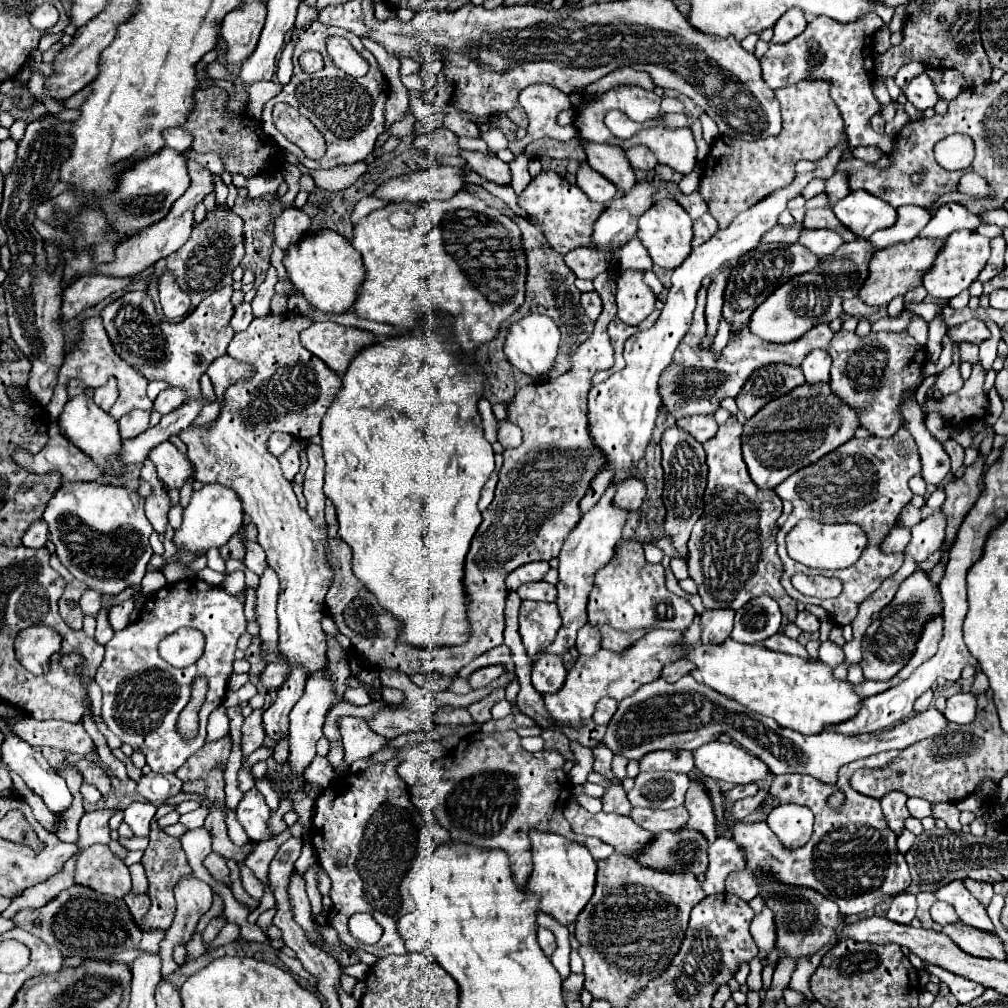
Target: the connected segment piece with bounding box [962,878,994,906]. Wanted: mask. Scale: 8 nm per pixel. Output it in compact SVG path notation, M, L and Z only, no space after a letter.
M964 878L962 882L964 882L964 886L966 886L984 906L990 904L990 900L992 900L992 896L994 896L992 884L988 884L988 882L976 882L976 880L972 880L972 878Z

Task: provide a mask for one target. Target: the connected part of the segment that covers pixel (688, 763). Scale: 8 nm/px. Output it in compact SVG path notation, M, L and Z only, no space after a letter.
M656 750L640 760L640 772L672 770L690 774L694 770L694 756L688 750Z

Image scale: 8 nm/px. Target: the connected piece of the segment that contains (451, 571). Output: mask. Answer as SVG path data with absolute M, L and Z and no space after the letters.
M422 322L412 336L396 336L386 338L384 342L378 342L374 346L364 348L350 364L348 372L342 376L342 390L336 396L336 402L328 408L320 436L322 436L322 450L326 458L326 472L324 472L324 494L330 498L336 506L338 514L338 536L344 540L352 550L352 572L354 576L364 584L366 590L370 590L378 604L386 608L398 622L400 622L400 634L398 644L416 646L416 648L438 648L438 646L458 646L464 644L470 638L470 622L468 622L468 598L466 588L462 586L462 574L464 574L464 558L468 554L472 536L476 534L482 516L478 510L478 498L480 490L486 484L488 476L494 470L494 452L490 442L484 440L484 432L480 426L480 414L478 414L478 398L484 390L484 376L480 370L474 370L472 358L464 356L466 360L458 360L458 356L464 356L458 348L458 344L452 340L452 334L448 328Z

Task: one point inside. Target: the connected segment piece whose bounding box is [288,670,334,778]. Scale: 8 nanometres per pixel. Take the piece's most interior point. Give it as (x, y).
(307, 718)

